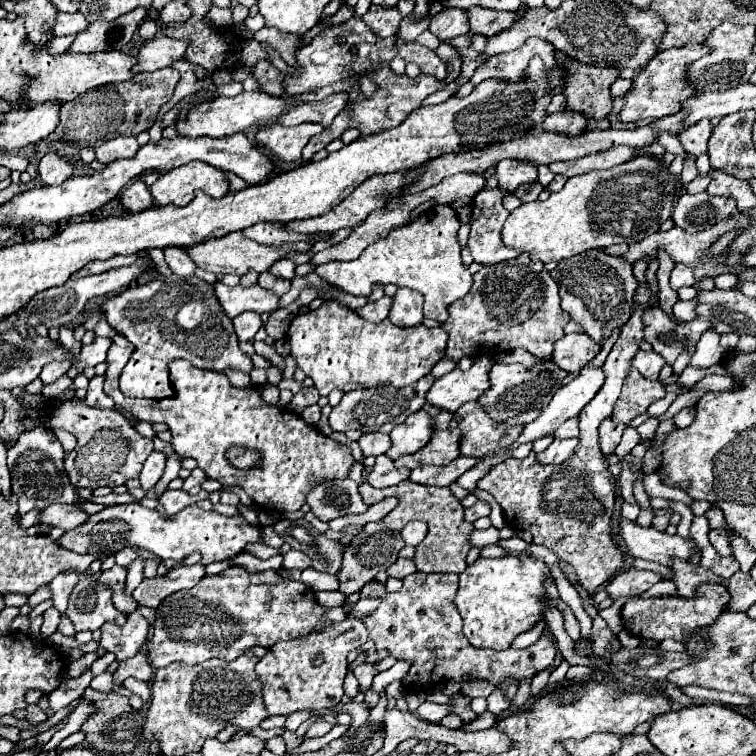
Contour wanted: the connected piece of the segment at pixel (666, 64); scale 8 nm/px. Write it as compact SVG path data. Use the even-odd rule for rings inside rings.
M684 45L680 49L666 49L666 51L660 51L642 71L640 75L636 77L634 81L634 89L630 89L626 93L626 105L624 109L620 111L620 119L626 123L626 121L640 121L640 119L660 119L660 117L666 117L666 115L674 115L680 111L680 105L696 95L698 91L692 89L690 81L688 81L688 75L686 75L686 67L708 55L710 49L706 45Z

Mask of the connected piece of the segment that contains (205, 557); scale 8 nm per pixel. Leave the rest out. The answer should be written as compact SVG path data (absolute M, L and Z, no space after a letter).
M130 503L130 505L112 505L100 513L94 513L88 519L88 523L76 527L74 531L64 533L58 539L58 543L68 551L100 555L102 559L108 555L116 555L118 549L124 547L140 547L154 553L162 561L172 559L176 563L180 563L192 553L200 553L202 555L200 563L208 565L214 561L236 557L238 553L244 551L248 543L262 543L262 527L250 525L240 515L224 517L216 511L202 511L196 505L190 505L172 517L164 517L156 509L146 509L138 503Z

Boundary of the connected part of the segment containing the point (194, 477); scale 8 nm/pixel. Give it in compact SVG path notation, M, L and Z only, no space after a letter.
M194 469L192 473L190 473L190 477L184 481L184 491L190 491L194 485L202 485L206 481L206 475L204 475L204 471L202 469Z

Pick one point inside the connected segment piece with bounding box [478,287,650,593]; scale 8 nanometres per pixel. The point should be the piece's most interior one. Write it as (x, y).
(567, 508)

